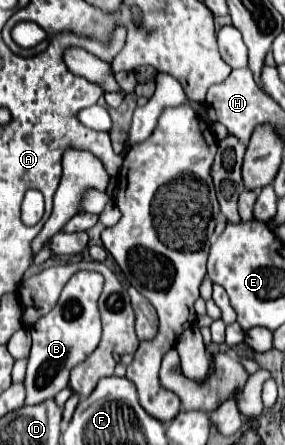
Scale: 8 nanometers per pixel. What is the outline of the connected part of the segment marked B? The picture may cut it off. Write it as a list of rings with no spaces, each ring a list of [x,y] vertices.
[[[78,271],[66,283],[58,305],[38,321],[32,329],[32,351],[26,367],[26,405],[38,405],[52,399],[60,389],[68,385],[72,365],[82,363],[92,349],[98,345],[102,335],[102,325],[98,317],[96,301],[102,293],[102,275],[94,271]]]

